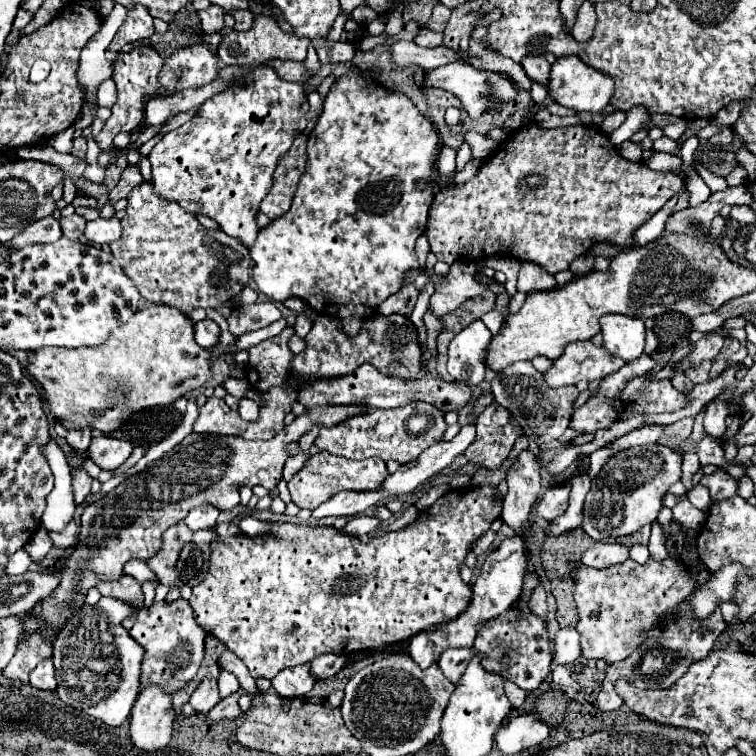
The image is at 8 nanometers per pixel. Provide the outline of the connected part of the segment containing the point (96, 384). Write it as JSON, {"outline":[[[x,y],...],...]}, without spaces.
{"outline":[[[148,305],[98,347],[44,347],[30,353],[26,371],[42,387],[44,403],[66,431],[90,427],[114,433],[130,419],[130,413],[170,405],[212,377],[210,353],[194,343],[192,333],[192,321],[178,309]]]}

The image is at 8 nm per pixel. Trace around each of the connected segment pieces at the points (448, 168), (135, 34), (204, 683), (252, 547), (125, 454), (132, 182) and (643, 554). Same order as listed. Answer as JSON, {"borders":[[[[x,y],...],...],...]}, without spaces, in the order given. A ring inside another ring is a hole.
{"borders":[[[[440,145],[440,153],[438,153],[438,159],[436,159],[436,169],[442,175],[454,173],[454,169],[456,169],[456,151],[452,151],[446,145]]],[[[138,5],[134,9],[128,11],[126,19],[122,21],[116,37],[112,39],[106,57],[110,61],[114,61],[114,57],[122,51],[124,45],[140,41],[140,39],[148,39],[154,33],[154,23],[152,23],[152,15],[146,11],[144,5]]],[[[204,677],[198,685],[198,689],[190,697],[190,705],[198,713],[208,713],[218,701],[220,701],[218,685],[216,685],[216,679],[212,679],[212,677]]],[[[476,485],[476,487],[462,487],[462,489],[448,491],[434,505],[422,511],[418,519],[410,523],[408,527],[400,531],[392,531],[384,537],[372,537],[366,543],[362,543],[356,537],[342,535],[334,527],[308,527],[308,525],[292,525],[292,523],[272,523],[272,535],[268,537],[248,537],[248,535],[218,537],[218,541],[212,547],[210,571],[206,579],[198,587],[192,589],[190,607],[194,611],[194,619],[198,621],[198,625],[206,633],[218,637],[232,653],[236,653],[244,661],[244,665],[248,667],[254,679],[260,679],[260,677],[272,679],[284,667],[296,667],[296,665],[308,663],[322,653],[354,653],[354,651],[364,651],[364,649],[382,649],[384,645],[410,639],[412,635],[420,631],[428,631],[442,623],[448,623],[468,607],[472,591],[470,591],[470,585],[460,579],[460,567],[468,551],[472,549],[474,541],[480,539],[490,529],[492,521],[498,519],[500,513],[502,513],[502,499],[498,497],[498,489],[490,485]]],[[[106,435],[94,437],[88,449],[90,461],[94,461],[102,471],[112,471],[120,467],[130,457],[130,453],[132,453],[132,445],[128,441]]],[[[130,165],[130,167],[126,167],[124,171],[122,171],[122,177],[120,177],[120,181],[118,181],[118,185],[108,193],[108,201],[110,203],[116,203],[118,199],[124,199],[124,197],[128,197],[128,193],[136,187],[136,185],[140,185],[144,179],[142,179],[142,175],[140,175],[140,169],[136,167],[136,165]]],[[[634,545],[629,549],[630,558],[638,564],[644,565],[649,559],[647,545]]]]}

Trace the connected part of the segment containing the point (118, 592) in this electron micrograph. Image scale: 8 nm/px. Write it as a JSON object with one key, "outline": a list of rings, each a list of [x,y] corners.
{"outline":[[[122,575],[118,581],[110,581],[110,583],[100,581],[98,589],[100,589],[102,597],[112,597],[112,599],[124,601],[124,603],[132,605],[134,611],[142,609],[142,605],[144,605],[144,595],[142,595],[140,583],[130,575]]]}

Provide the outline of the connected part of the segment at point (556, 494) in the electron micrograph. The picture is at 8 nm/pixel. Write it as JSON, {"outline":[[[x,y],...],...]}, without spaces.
{"outline":[[[570,483],[550,487],[544,493],[542,501],[538,503],[536,515],[542,517],[542,519],[548,519],[548,521],[560,517],[566,511],[566,507],[568,507],[568,493],[570,493]]]}

